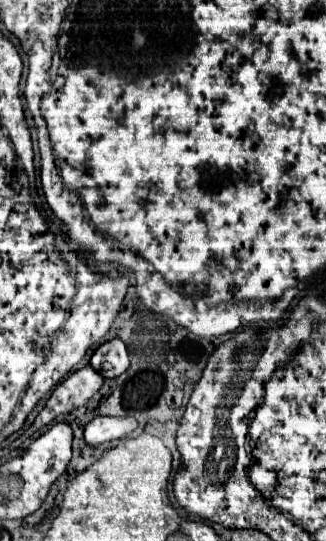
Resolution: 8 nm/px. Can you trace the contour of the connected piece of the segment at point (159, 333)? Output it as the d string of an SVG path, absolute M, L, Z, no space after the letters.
M134 281L126 293L126 299L110 333L128 345L132 365L120 377L104 381L100 391L102 401L98 403L100 413L140 419L140 431L160 437L176 455L174 435L170 433L178 429L188 397L202 377L202 365L206 365L206 359L210 355L210 339L200 339L188 329L176 325L170 317L158 315L144 307L136 297Z

